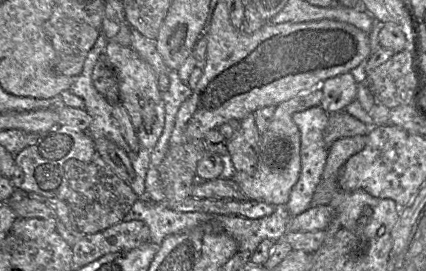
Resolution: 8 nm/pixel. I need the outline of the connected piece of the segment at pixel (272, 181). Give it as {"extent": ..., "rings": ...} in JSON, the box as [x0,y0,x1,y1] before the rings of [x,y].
{"extent":[232,85,323,207],"rings":[[[319,85],[276,106],[271,122],[259,138],[258,160],[254,173],[235,172],[232,177],[247,200],[263,201],[274,207],[286,205],[301,172],[300,132],[292,116],[297,112],[321,105],[322,99],[323,91]]]}

